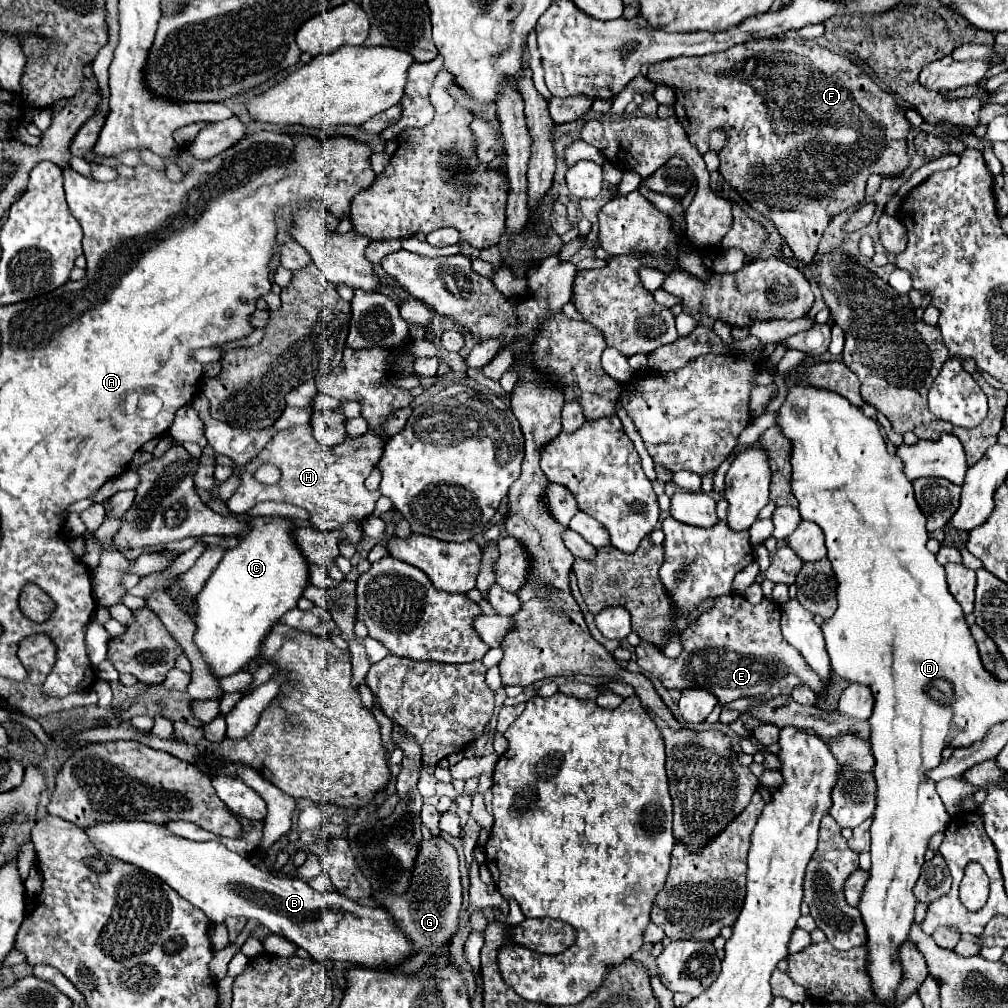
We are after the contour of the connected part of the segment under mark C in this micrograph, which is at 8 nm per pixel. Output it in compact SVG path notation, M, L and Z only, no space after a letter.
M257 518L249 524L249 532L245 538L239 540L239 546L227 550L211 578L207 580L205 588L199 592L195 606L197 612L193 616L195 634L193 644L197 646L199 654L207 662L207 670L215 678L231 676L243 670L251 660L257 660L261 654L261 646L267 634L273 630L275 622L293 608L297 608L297 600L303 594L303 588L309 584L309 566L291 538L291 526L279 518Z

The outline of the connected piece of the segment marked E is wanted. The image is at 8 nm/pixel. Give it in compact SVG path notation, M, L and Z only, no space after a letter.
M741 594L719 596L719 598L715 598L713 608L709 608L705 614L701 614L695 622L691 622L685 628L683 652L679 658L667 658L657 646L653 646L649 642L641 642L635 652L637 664L641 666L641 670L655 674L667 690L681 692L687 688L703 688L703 690L709 690L713 696L717 696L717 700L721 704L729 704L737 698L767 700L767 698L773 698L779 694L789 696L791 690L799 684L807 684L813 688L815 694L819 694L823 690L819 676L805 664L803 656L789 642L785 642L779 620L781 620L781 606L771 602L769 598L763 598L761 604L753 606Z

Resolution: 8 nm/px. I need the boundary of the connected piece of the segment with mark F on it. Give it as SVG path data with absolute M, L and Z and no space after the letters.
M753 38L749 42L737 44L725 52L715 52L715 54L707 54L707 56L695 56L695 58L671 58L665 62L655 62L651 64L647 78L651 78L653 82L659 84L667 84L669 88L675 90L677 94L677 102L675 102L675 116L681 122L681 126L687 132L687 138L691 144L697 146L697 150L701 154L705 154L709 150L709 136L715 130L725 132L727 136L727 144L723 146L723 150L719 150L719 172L721 176L731 184L731 188L735 188L741 198L745 202L749 202L755 210L759 210L761 214L769 216L775 226L779 228L779 232L785 236L789 248L795 252L795 258L799 258L801 262L811 262L815 252L817 252L817 244L821 234L827 228L827 220L839 212L843 212L845 208L849 208L851 204L857 204L865 198L865 184L867 178L871 174L899 174L907 164L909 164L909 156L905 152L905 142L907 142L907 134L911 124L905 120L903 116L903 108L897 106L893 94L889 94L887 90L883 90L881 86L877 86L859 66L855 66L847 56L831 52L823 46L819 46L813 40L781 40L781 38Z

